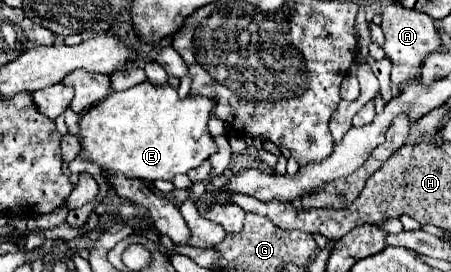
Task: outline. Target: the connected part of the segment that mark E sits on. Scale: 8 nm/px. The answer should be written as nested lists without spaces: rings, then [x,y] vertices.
[[[149,80],[135,84],[129,90],[113,92],[105,100],[91,106],[81,118],[81,138],[83,138],[83,154],[95,162],[99,168],[107,172],[119,172],[129,178],[139,180],[173,180],[177,174],[187,174],[191,168],[197,168],[203,160],[217,152],[217,144],[207,130],[209,116],[215,108],[215,100],[201,96],[179,98],[177,88],[165,84],[157,86]]]

